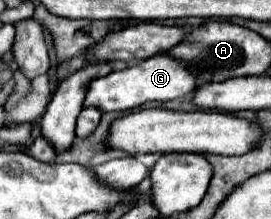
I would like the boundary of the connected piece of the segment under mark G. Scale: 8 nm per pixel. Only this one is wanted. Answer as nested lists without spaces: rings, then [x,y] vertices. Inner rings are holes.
[[[152,56],[142,60],[140,64],[128,66],[124,70],[114,70],[108,76],[96,78],[86,94],[84,106],[100,108],[102,112],[130,112],[146,102],[168,102],[182,96],[192,96],[196,90],[196,76],[188,72],[186,64],[174,60],[172,56]]]

